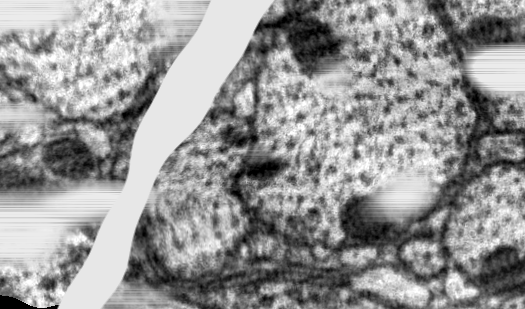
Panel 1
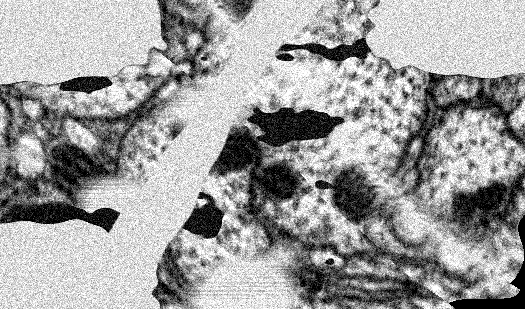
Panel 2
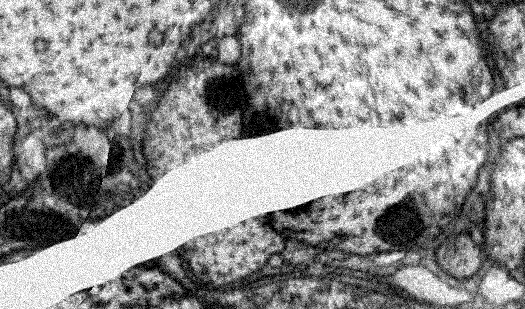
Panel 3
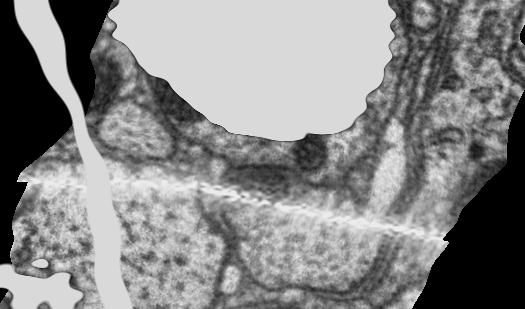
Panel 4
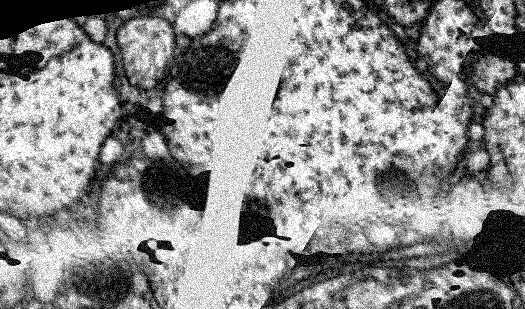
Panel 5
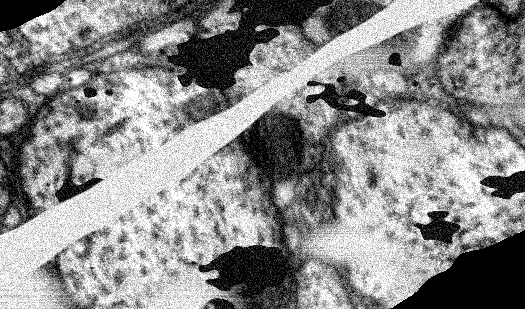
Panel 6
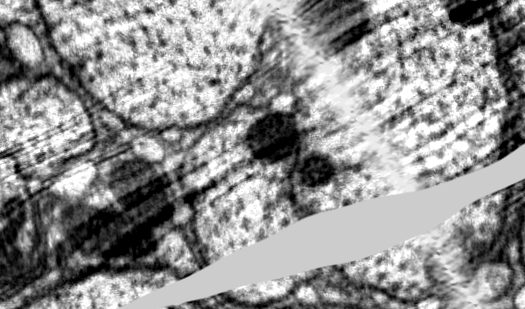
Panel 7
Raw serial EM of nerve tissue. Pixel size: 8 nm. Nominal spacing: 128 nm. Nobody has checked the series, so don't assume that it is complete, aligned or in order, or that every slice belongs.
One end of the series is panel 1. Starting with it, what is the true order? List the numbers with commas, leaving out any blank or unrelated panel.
1, 3, 2, 5, 7, 6, 4

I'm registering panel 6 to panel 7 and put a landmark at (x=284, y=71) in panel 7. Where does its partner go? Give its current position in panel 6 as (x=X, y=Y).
(x=304, y=228)

